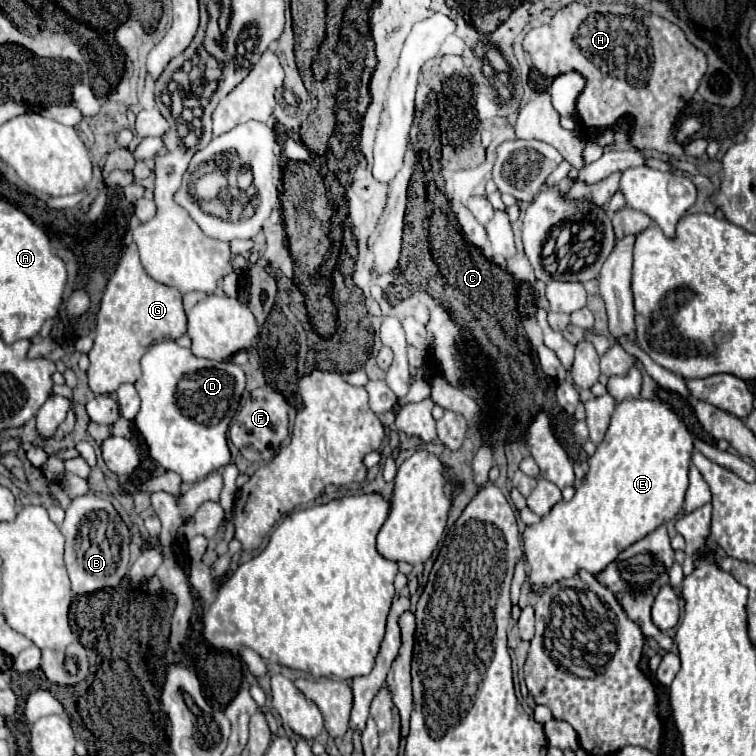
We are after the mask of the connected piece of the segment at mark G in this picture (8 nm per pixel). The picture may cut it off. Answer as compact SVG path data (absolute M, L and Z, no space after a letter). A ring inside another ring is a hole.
M129 245L123 253L121 263L111 275L99 315L93 349L89 351L89 387L95 395L111 395L123 383L135 383L141 375L139 361L145 355L147 347L165 339L179 339L187 333L187 317L181 305L181 293L175 287L167 287L151 279L141 261L135 245Z

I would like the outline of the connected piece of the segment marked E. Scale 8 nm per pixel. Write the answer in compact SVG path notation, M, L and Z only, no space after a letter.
M623 399L611 415L605 439L589 459L589 473L585 483L575 491L575 497L569 503L559 501L537 525L527 527L523 533L523 547L531 567L529 577L533 587L543 589L559 579L573 577L579 569L593 575L601 573L623 549L643 539L659 525L669 523L683 509L693 451L693 437L671 405L651 399Z

